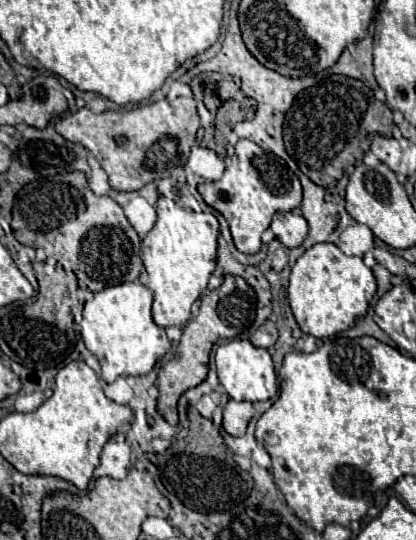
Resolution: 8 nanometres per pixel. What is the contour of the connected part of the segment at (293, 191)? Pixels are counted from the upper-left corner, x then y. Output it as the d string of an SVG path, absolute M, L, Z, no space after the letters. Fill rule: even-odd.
M246 138L238 140L234 158L226 166L224 176L216 182L200 182L198 192L208 206L226 218L234 246L244 254L256 254L260 250L260 236L270 226L274 212L298 208L302 202L300 180L286 162Z

